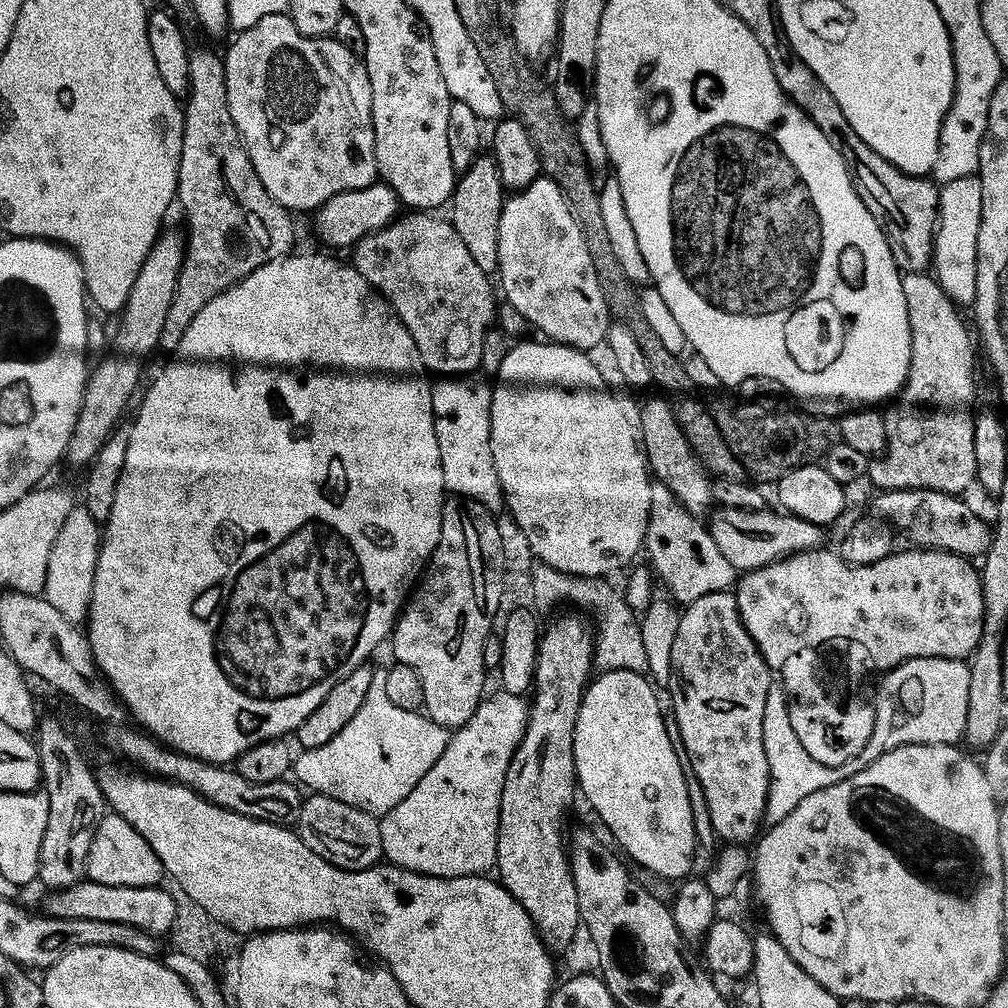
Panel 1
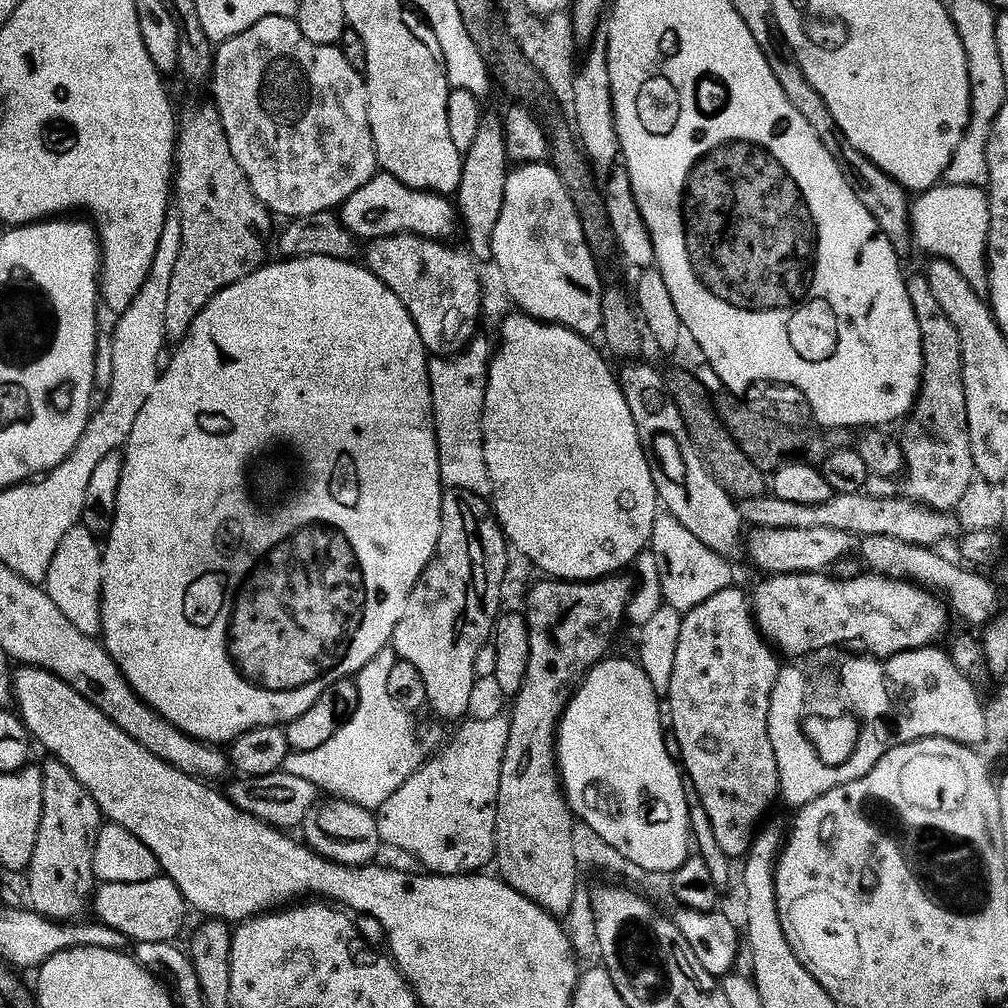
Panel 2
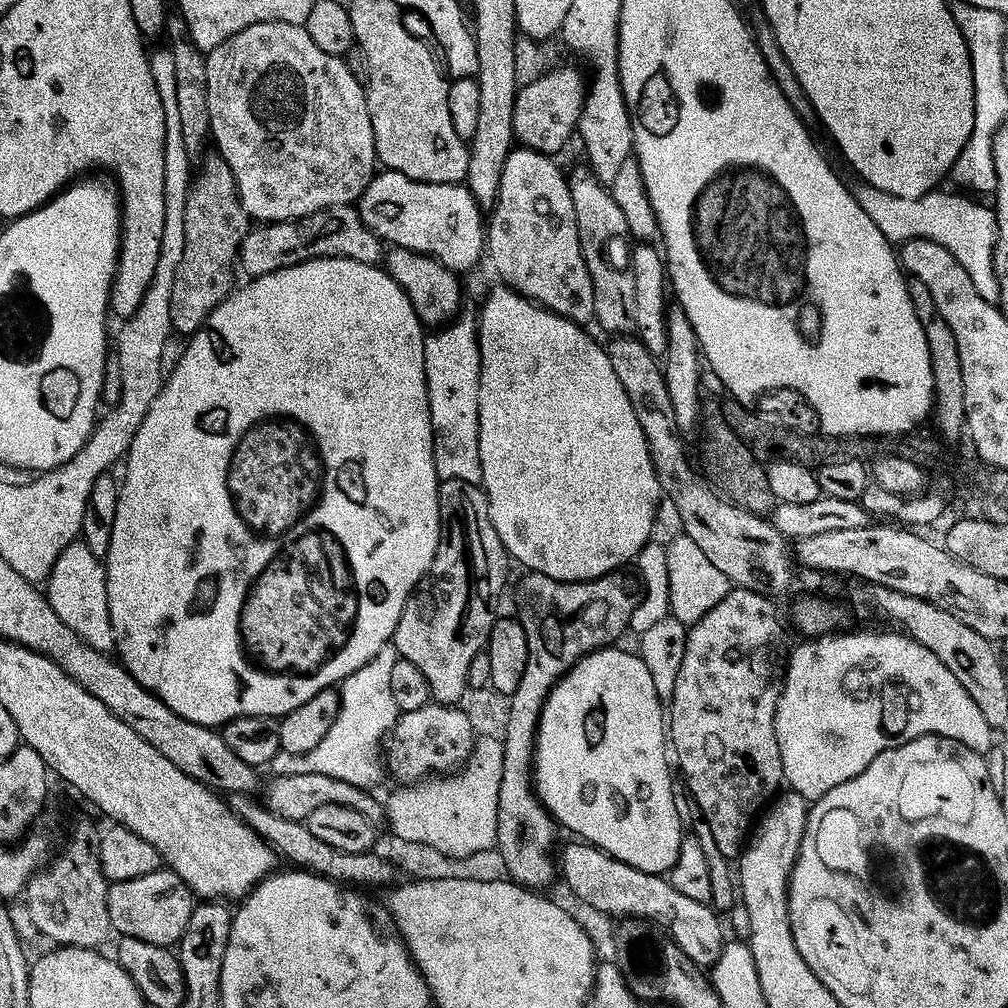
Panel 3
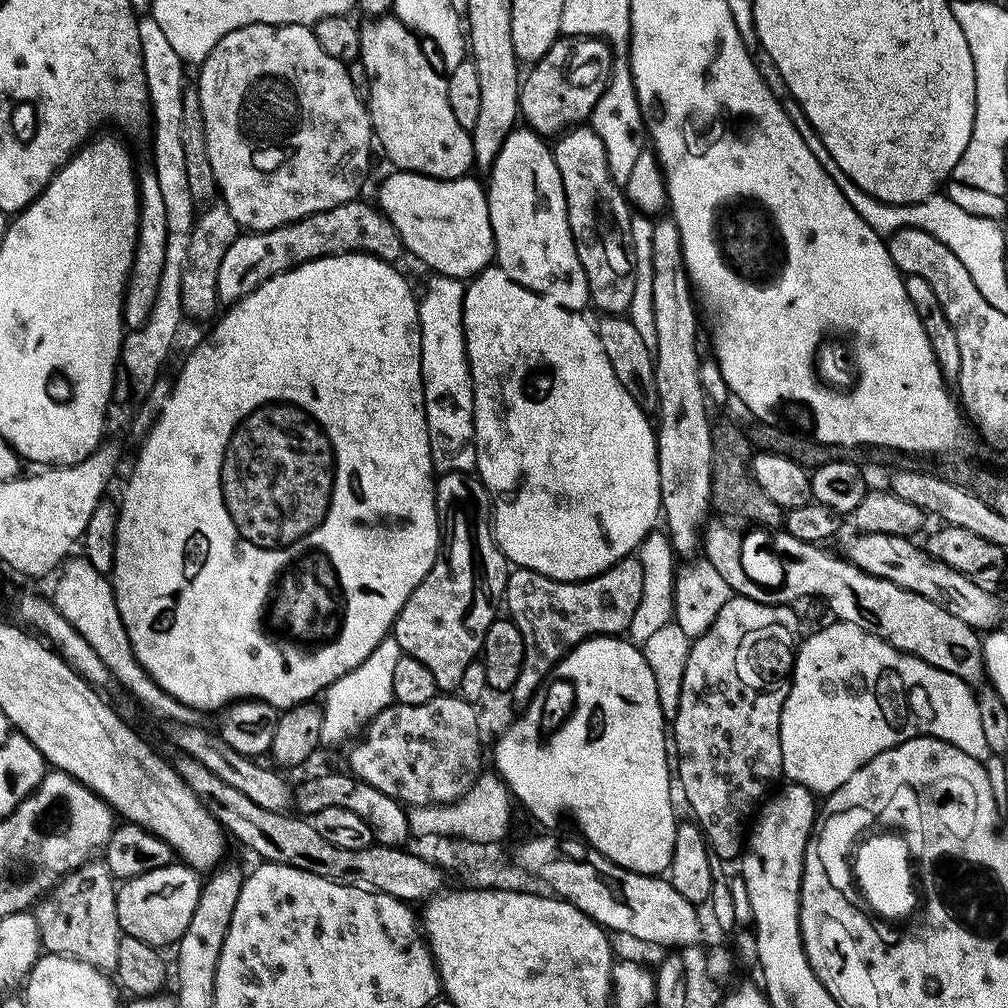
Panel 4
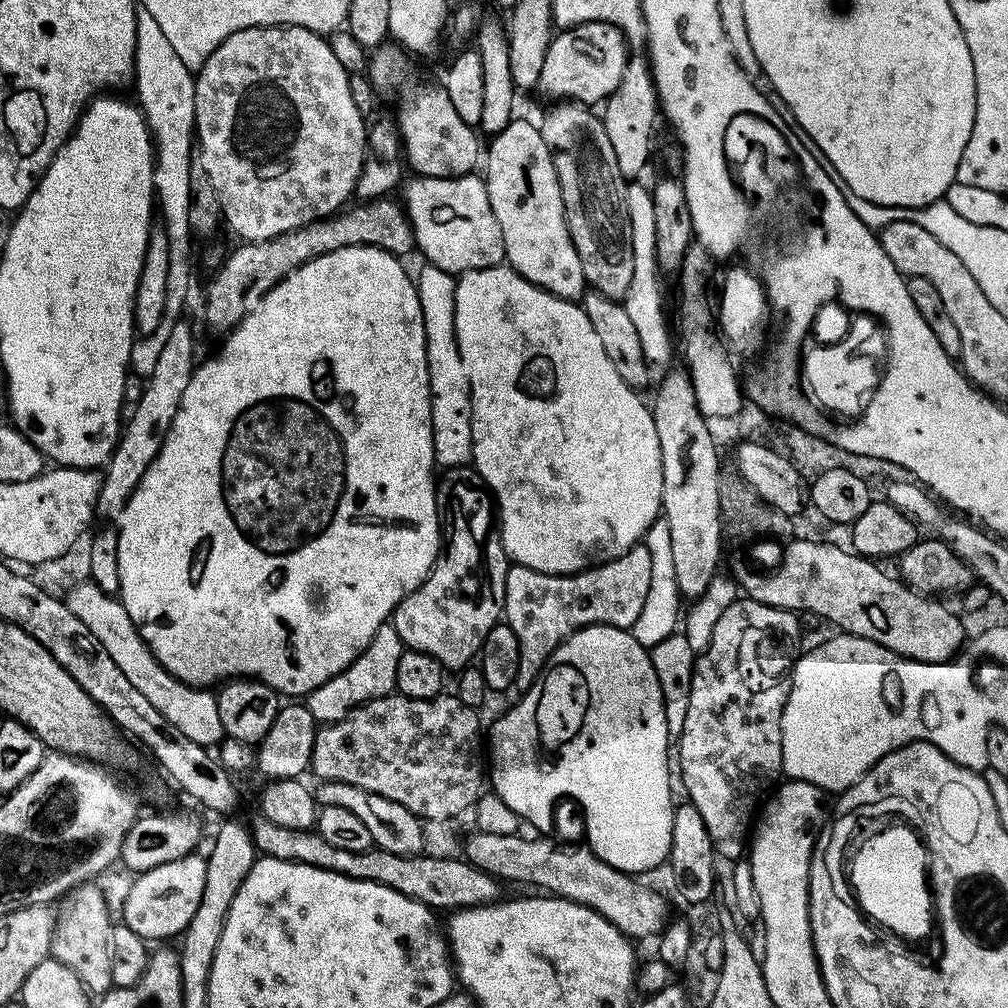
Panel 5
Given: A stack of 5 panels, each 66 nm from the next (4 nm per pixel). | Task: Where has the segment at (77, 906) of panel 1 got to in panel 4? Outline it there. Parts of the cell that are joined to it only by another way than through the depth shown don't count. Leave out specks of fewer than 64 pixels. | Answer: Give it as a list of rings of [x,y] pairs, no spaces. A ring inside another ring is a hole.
[[[173,862],[158,870],[150,870],[141,876],[123,881],[116,889],[116,913],[121,933],[157,950],[175,945],[186,934],[194,906],[198,906],[198,894],[202,880],[195,868],[183,862]]]

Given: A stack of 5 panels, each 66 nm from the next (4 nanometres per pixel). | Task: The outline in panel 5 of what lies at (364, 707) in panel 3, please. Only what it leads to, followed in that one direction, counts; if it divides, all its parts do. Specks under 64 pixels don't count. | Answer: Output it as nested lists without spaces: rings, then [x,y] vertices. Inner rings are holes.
[[[385,622],[351,666],[308,693],[306,703],[316,721],[341,720],[356,705],[363,704],[366,700],[376,700],[379,696],[389,695],[396,687],[398,658],[402,658],[405,650],[404,644],[398,638],[398,630],[394,630],[391,623]]]

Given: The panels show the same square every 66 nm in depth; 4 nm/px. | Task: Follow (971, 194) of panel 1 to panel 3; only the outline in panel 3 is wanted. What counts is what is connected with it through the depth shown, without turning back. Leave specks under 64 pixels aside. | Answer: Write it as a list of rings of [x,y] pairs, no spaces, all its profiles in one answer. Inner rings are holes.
[[[852,174],[845,175],[843,181],[858,206],[862,206],[866,214],[870,214],[870,222],[874,222],[874,226],[878,226],[878,230],[882,230],[884,237],[893,245],[900,246],[906,240],[926,239],[946,246],[946,250],[950,250],[950,254],[954,254],[954,258],[962,262],[966,274],[970,274],[974,281],[978,294],[982,294],[986,302],[999,305],[1000,287],[992,261],[996,253],[996,214],[989,205],[987,208],[976,201],[979,199],[959,191],[933,190],[918,198],[898,198],[864,183]]]

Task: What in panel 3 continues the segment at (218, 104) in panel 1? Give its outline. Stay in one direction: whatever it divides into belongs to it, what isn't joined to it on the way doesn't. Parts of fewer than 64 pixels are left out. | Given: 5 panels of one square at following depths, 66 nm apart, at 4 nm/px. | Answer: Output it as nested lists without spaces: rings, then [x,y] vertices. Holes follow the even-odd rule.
[[[212,154],[199,165],[188,186],[186,198],[186,247],[174,274],[170,293],[170,322],[173,333],[191,337],[202,328],[213,310],[233,291],[232,268],[237,267],[240,244],[248,237],[250,217],[240,205],[236,179],[228,163]]]

